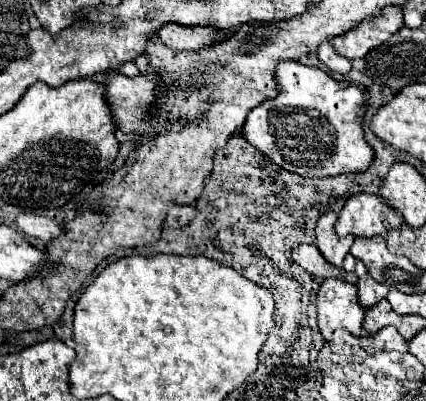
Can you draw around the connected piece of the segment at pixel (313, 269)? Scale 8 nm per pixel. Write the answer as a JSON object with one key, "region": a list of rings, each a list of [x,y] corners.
{"region":[[[301,244],[293,250],[293,260],[317,278],[343,278],[351,284],[357,284],[357,276],[353,272],[343,272],[341,268],[329,264],[315,244]]]}

